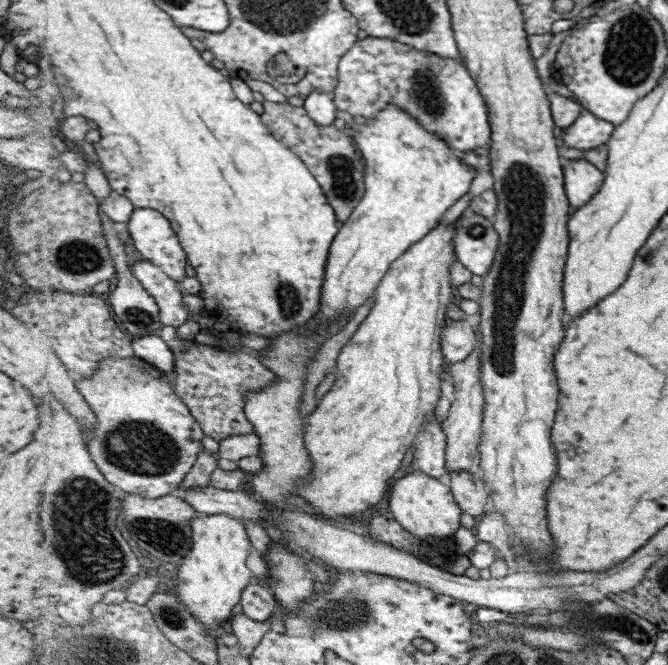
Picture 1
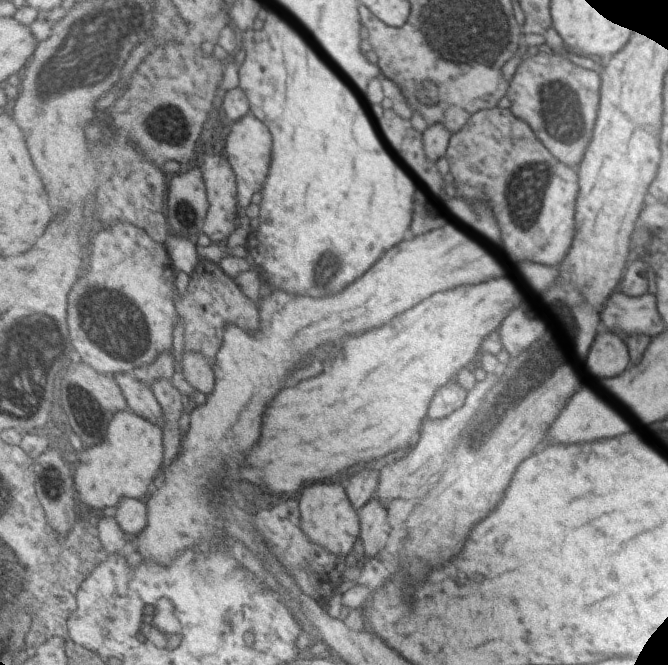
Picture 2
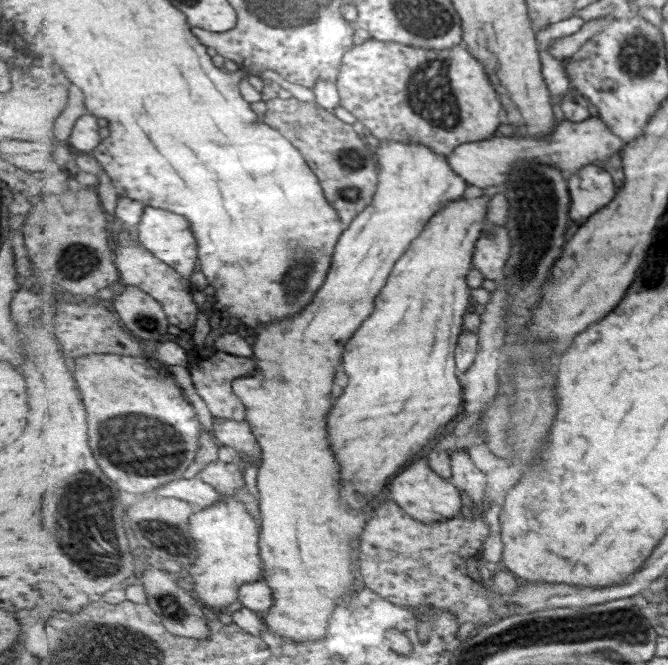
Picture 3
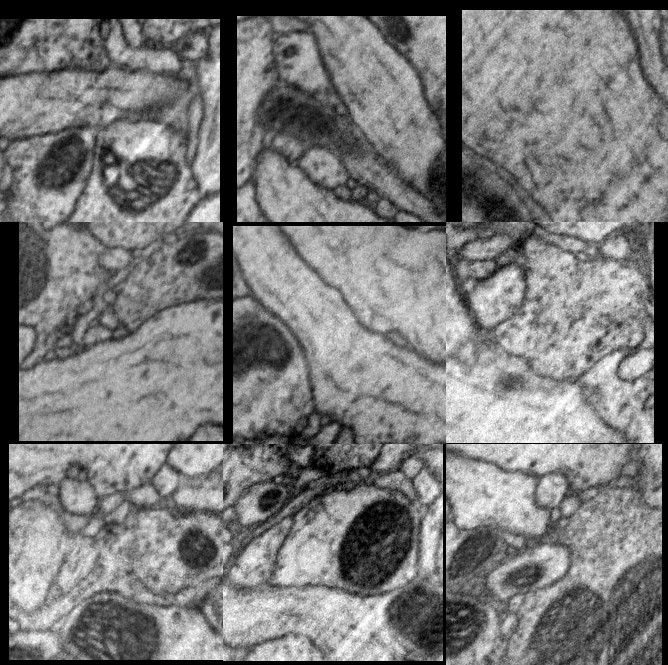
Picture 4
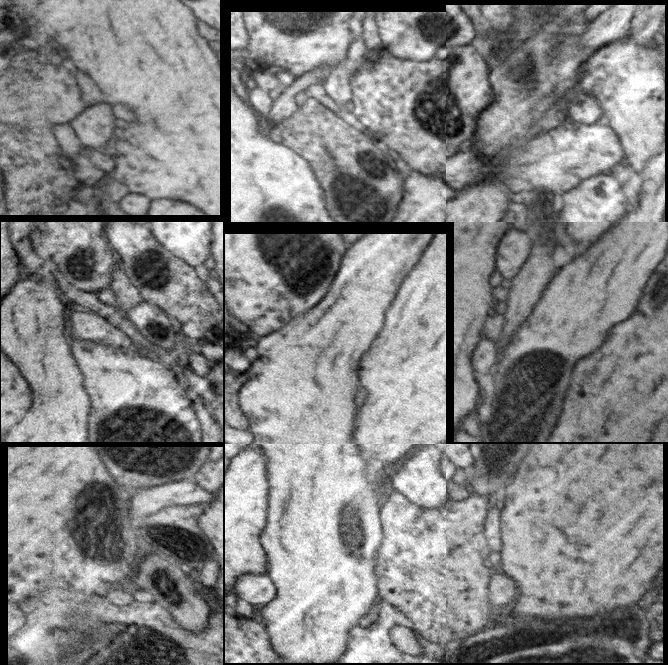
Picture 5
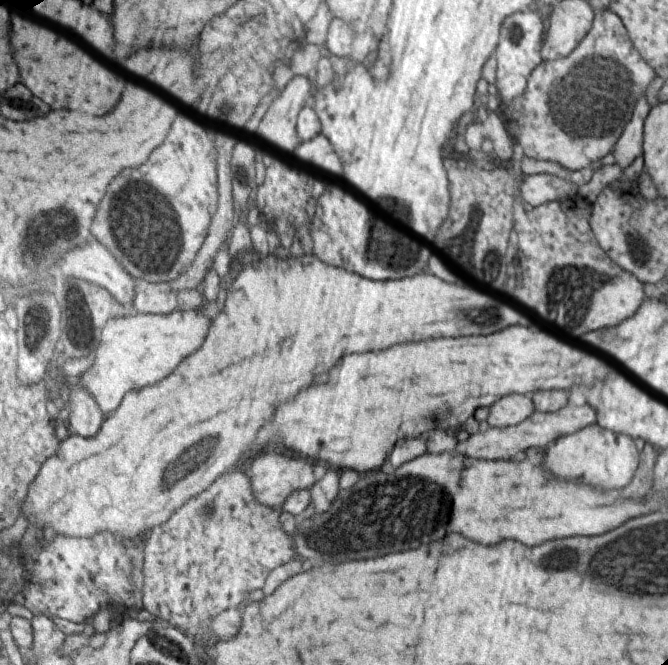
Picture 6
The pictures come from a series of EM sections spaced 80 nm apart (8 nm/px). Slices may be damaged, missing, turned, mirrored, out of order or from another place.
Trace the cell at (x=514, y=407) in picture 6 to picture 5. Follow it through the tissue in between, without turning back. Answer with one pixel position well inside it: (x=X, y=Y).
(x=514, y=252)

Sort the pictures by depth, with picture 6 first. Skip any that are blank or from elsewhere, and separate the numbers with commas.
6, 5, 4, 3, 2, 1

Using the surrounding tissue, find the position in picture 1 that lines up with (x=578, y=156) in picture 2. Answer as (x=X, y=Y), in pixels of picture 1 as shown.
(x=453, y=38)

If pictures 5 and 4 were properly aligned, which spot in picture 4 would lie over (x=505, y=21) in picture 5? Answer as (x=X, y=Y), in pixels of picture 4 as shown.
(x=86, y=87)

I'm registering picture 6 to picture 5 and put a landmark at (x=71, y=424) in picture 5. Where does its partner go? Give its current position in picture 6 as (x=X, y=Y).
(x=112, y=160)

